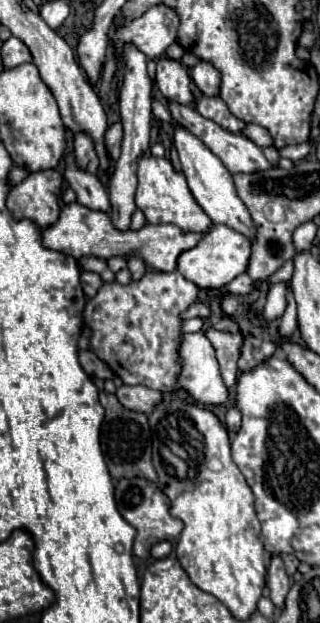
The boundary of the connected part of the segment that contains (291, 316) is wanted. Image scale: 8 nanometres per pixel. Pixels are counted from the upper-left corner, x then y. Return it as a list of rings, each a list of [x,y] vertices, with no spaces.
[[[287,283],[287,309],[281,317],[281,325],[279,325],[279,335],[283,341],[287,341],[297,329],[297,307],[295,307],[295,299],[291,293],[291,287]]]

